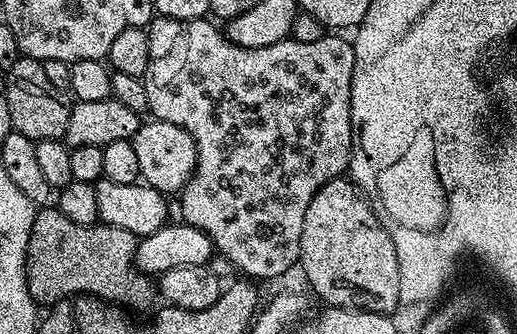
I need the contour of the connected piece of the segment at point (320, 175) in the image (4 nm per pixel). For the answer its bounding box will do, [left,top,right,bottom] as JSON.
[143,16,355,282]

